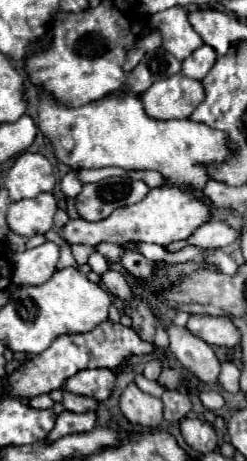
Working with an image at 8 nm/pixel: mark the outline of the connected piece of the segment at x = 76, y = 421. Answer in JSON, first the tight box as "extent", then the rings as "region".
{"extent":[46,411,96,441],"region":[[[64,411],[58,415],[54,429],[46,437],[46,441],[58,441],[60,437],[72,435],[72,433],[90,433],[96,425],[96,415],[94,413],[84,413],[76,415],[70,411]]]}

